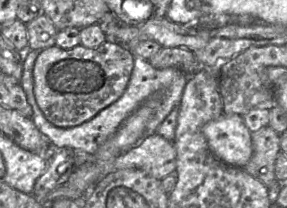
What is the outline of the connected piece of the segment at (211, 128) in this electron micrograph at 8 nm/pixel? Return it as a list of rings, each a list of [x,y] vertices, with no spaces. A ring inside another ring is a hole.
[[[237,114],[225,115],[207,122],[203,127],[213,154],[228,165],[244,168],[253,154],[251,131],[244,123],[243,116]]]

